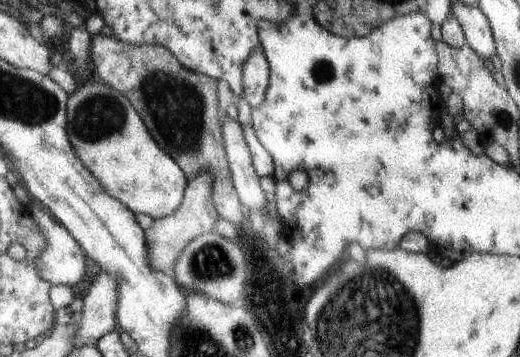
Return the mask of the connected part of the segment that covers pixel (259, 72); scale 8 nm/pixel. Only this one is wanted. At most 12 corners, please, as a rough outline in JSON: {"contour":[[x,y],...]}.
{"contour":[[261,49],[242,68],[243,94],[252,108],[265,102],[270,66]]}

